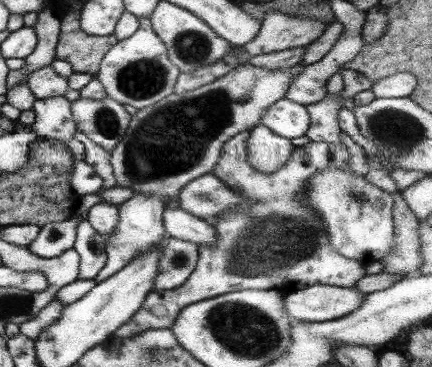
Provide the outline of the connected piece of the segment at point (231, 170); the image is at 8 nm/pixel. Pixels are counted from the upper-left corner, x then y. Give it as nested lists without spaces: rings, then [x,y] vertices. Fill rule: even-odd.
[[[245,129],[223,144],[221,158],[219,158],[212,173],[227,184],[229,188],[239,192],[243,198],[255,200],[253,206],[249,210],[224,213],[224,215],[214,219],[211,223],[216,229],[218,243],[214,247],[199,246],[197,267],[185,281],[185,284],[173,290],[149,293],[135,315],[112,335],[119,338],[129,338],[129,336],[135,336],[139,332],[149,330],[149,328],[171,328],[179,312],[189,304],[235,291],[275,289],[286,296],[313,285],[354,288],[357,281],[367,275],[364,269],[365,264],[353,259],[346,259],[333,250],[328,241],[325,225],[315,212],[305,206],[303,199],[301,199],[301,192],[307,188],[307,180],[317,172],[323,172],[327,168],[347,169],[345,164],[349,158],[349,149],[341,141],[339,143],[310,141],[302,147],[294,147],[287,163],[283,167],[279,167],[277,171],[267,175],[267,173],[257,171],[247,159],[247,138],[249,138],[251,130]]]

